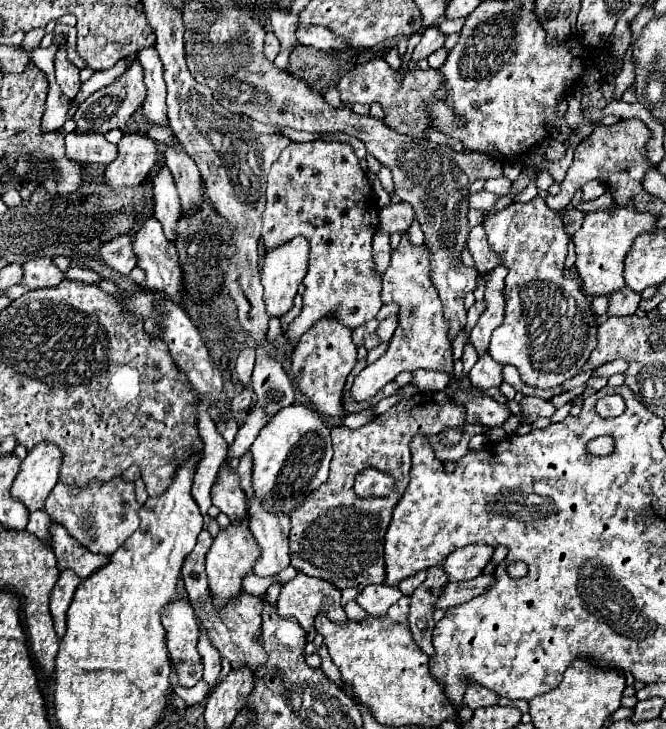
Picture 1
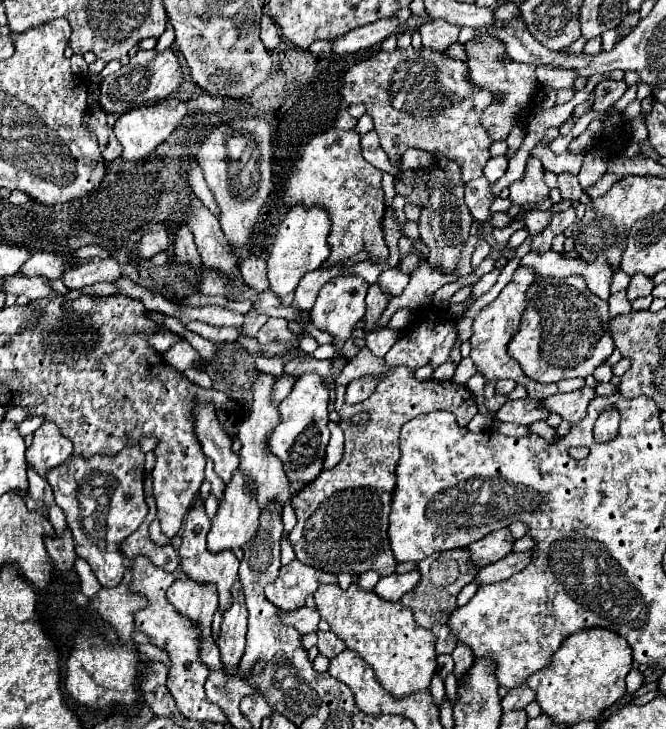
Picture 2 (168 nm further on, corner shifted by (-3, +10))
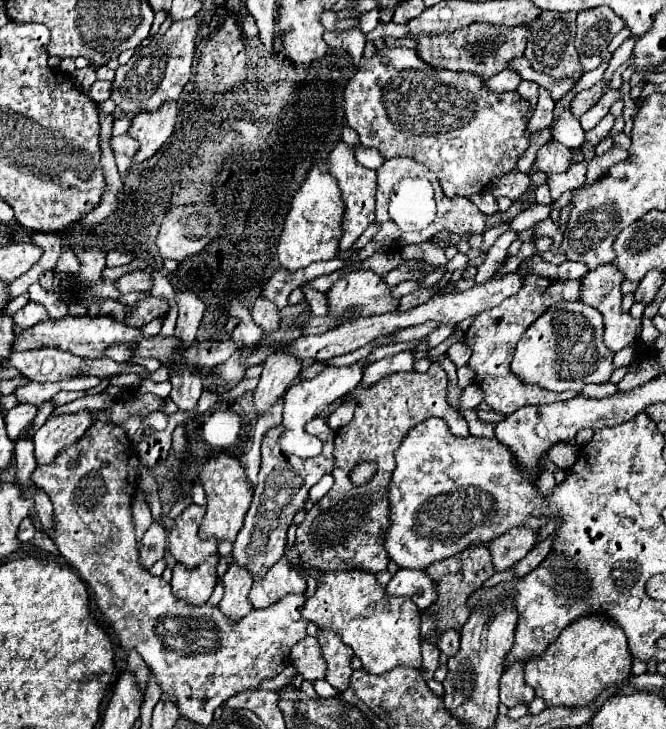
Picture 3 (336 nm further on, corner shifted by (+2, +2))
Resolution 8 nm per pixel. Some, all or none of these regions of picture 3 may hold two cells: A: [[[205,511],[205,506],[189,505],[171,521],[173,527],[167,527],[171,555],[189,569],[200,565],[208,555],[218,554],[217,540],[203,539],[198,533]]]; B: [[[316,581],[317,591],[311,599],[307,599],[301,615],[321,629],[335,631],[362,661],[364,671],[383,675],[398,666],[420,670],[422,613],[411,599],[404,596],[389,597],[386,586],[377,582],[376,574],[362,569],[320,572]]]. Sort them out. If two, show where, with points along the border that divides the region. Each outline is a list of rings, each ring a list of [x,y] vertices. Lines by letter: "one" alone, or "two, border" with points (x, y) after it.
A: one
B: one

